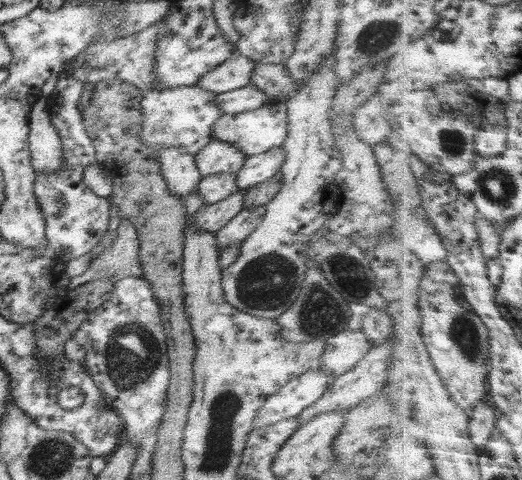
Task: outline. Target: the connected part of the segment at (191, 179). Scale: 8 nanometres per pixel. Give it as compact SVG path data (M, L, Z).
M162 148L159 151L159 161L161 176L172 194L185 200L196 190L203 176L193 154L181 152L178 148Z

